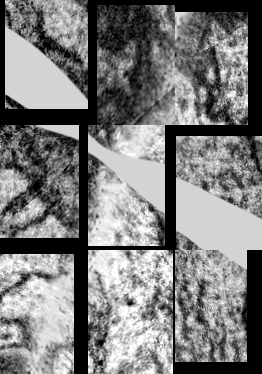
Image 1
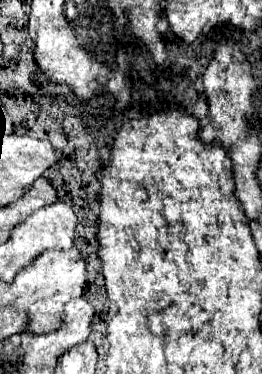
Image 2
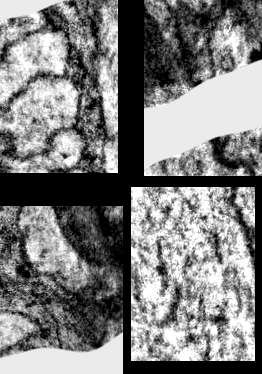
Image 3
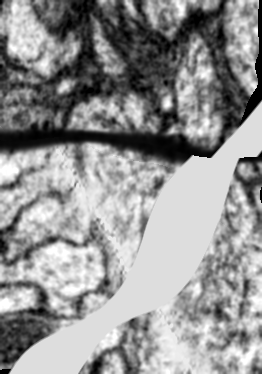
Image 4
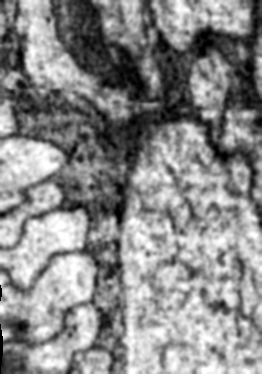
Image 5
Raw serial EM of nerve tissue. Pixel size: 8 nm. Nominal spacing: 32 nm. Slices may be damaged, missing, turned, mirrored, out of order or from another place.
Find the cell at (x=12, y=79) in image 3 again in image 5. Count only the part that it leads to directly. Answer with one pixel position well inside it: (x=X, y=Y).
(x=63, y=230)

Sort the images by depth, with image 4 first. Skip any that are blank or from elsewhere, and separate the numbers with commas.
4, 1, 2, 3, 5

